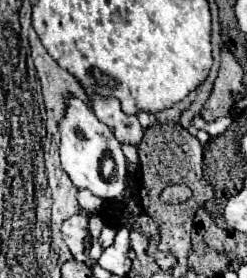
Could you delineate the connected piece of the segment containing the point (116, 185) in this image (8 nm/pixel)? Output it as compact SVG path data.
M69 95L65 103L65 115L59 121L59 133L61 133L59 145L61 165L71 177L73 185L85 187L101 199L123 199L127 163L121 151L121 143L115 139L113 131L95 117L91 107L77 99L75 95Z

